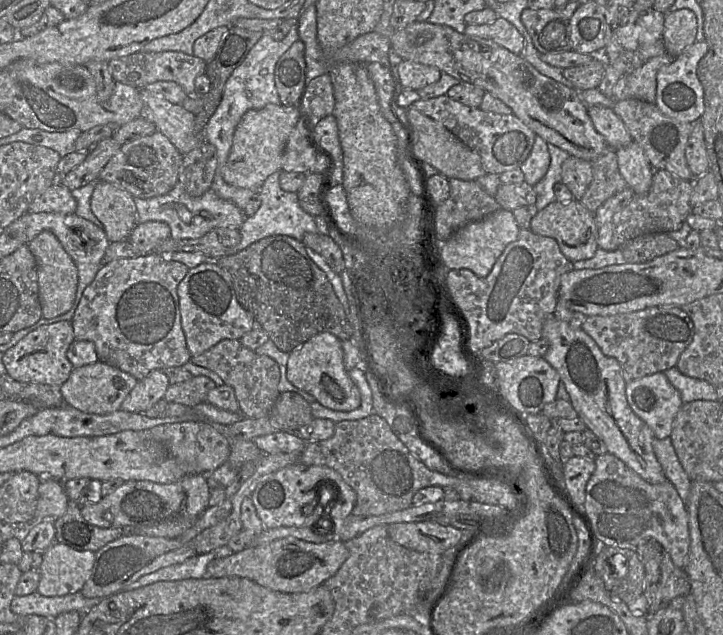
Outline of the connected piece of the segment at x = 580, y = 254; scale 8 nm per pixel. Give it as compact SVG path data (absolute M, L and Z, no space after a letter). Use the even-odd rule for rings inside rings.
M574 199L567 203L554 201L538 211L531 220L530 230L535 234L555 239L563 255L572 263L592 258L599 247L595 213Z

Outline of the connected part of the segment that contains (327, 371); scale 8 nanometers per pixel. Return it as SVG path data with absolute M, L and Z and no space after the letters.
M318 333L290 352L286 376L295 387L312 395L326 408L349 412L361 404L359 389L350 379L344 366L342 341L331 333Z

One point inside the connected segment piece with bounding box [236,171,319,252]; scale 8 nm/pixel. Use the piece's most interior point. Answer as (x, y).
(279, 213)

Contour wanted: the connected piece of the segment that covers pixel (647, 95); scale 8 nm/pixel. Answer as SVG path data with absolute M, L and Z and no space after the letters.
M664 53L649 59L639 68L629 72L627 74L625 97L655 104L657 72L661 67L670 64L673 60L674 56Z

